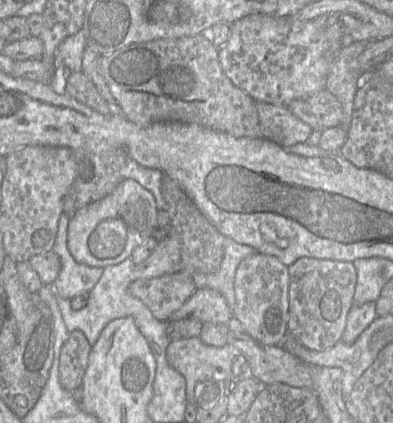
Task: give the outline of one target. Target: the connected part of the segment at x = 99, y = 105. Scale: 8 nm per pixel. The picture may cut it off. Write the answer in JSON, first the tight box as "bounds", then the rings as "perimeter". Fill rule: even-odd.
{"bounds":[65,71,124,116],"perimeter":[[[82,71],[69,73],[65,91],[66,95],[101,114],[124,116],[119,105],[108,104]]]}

